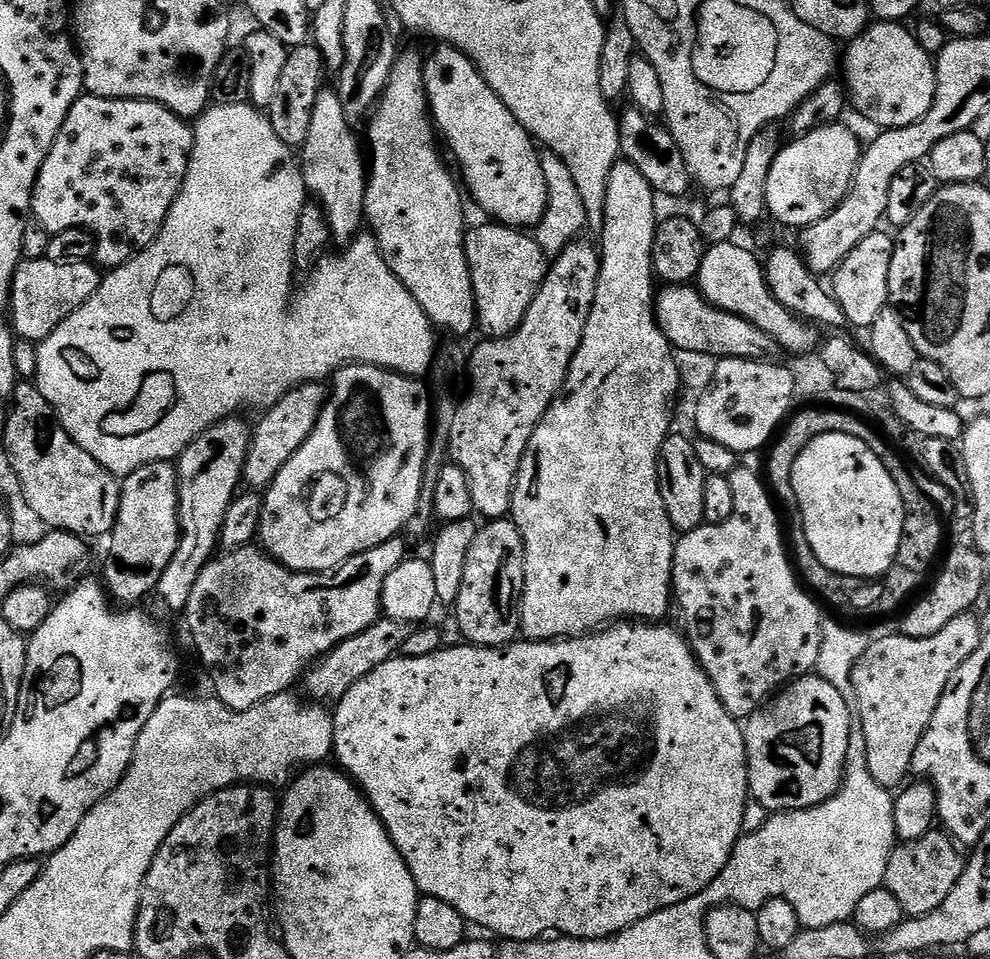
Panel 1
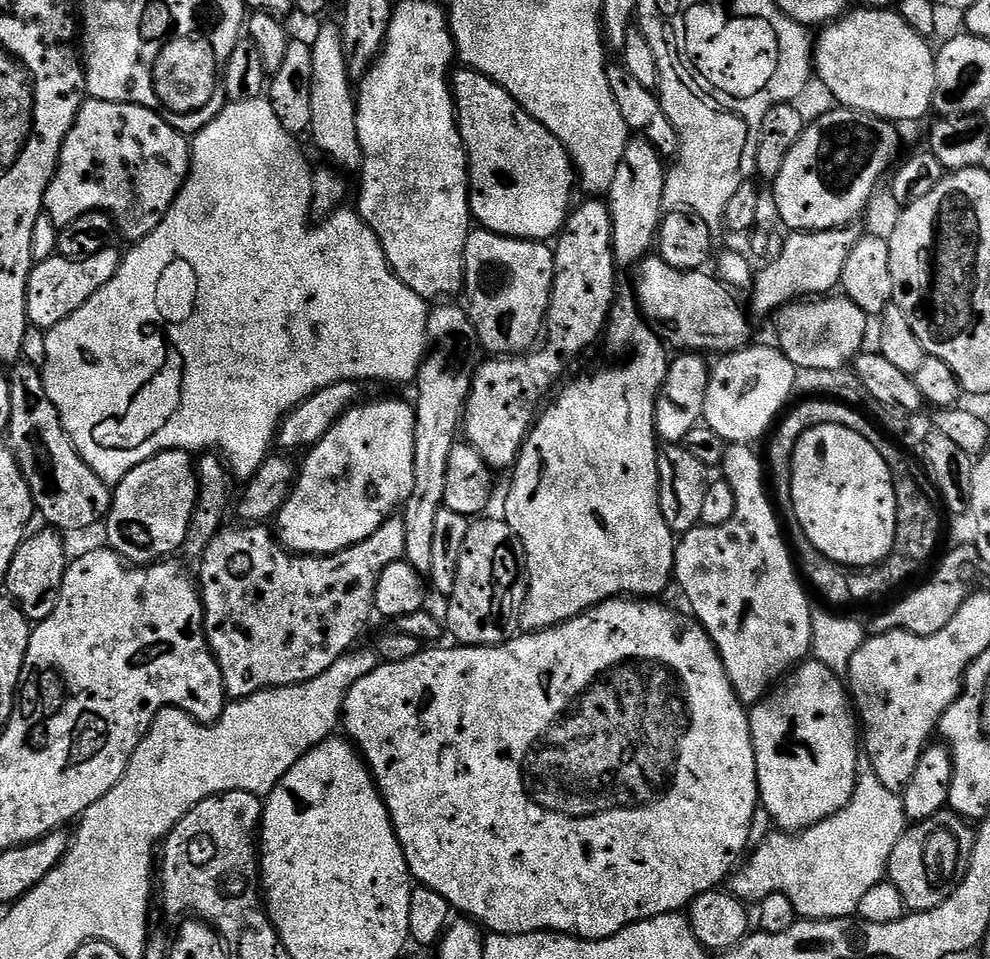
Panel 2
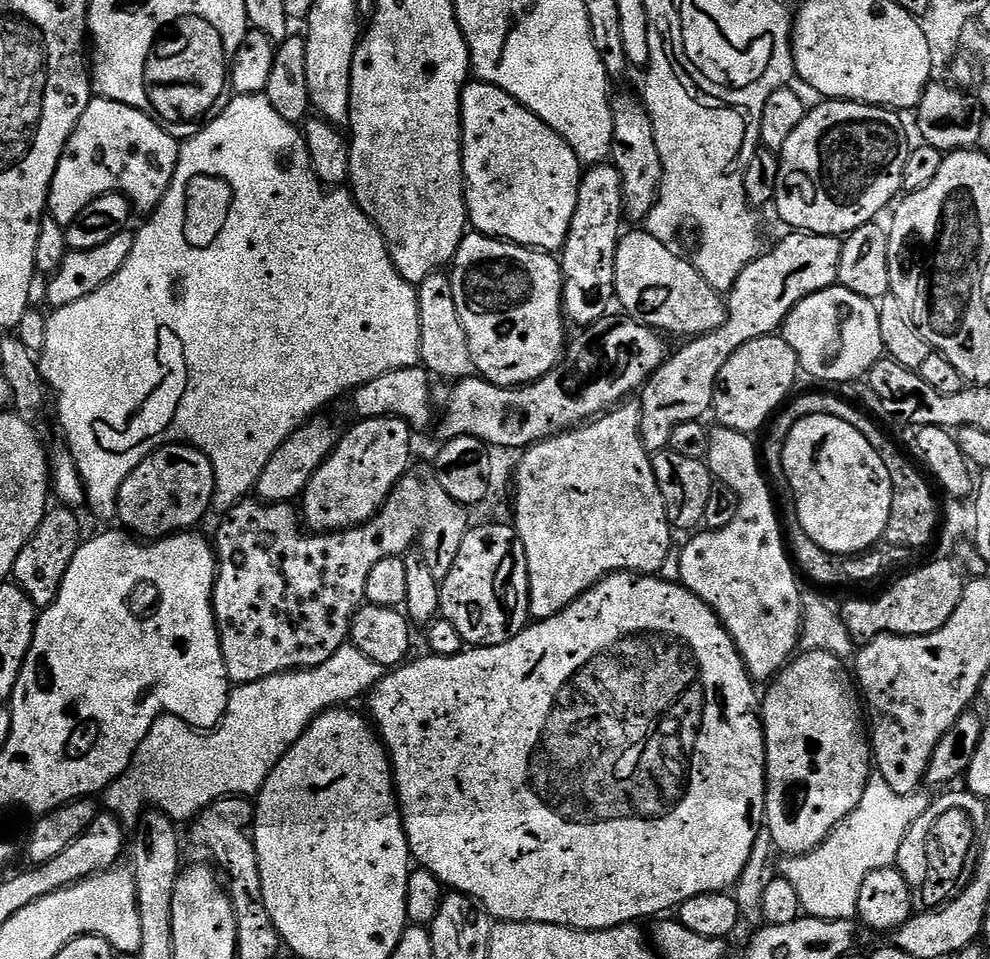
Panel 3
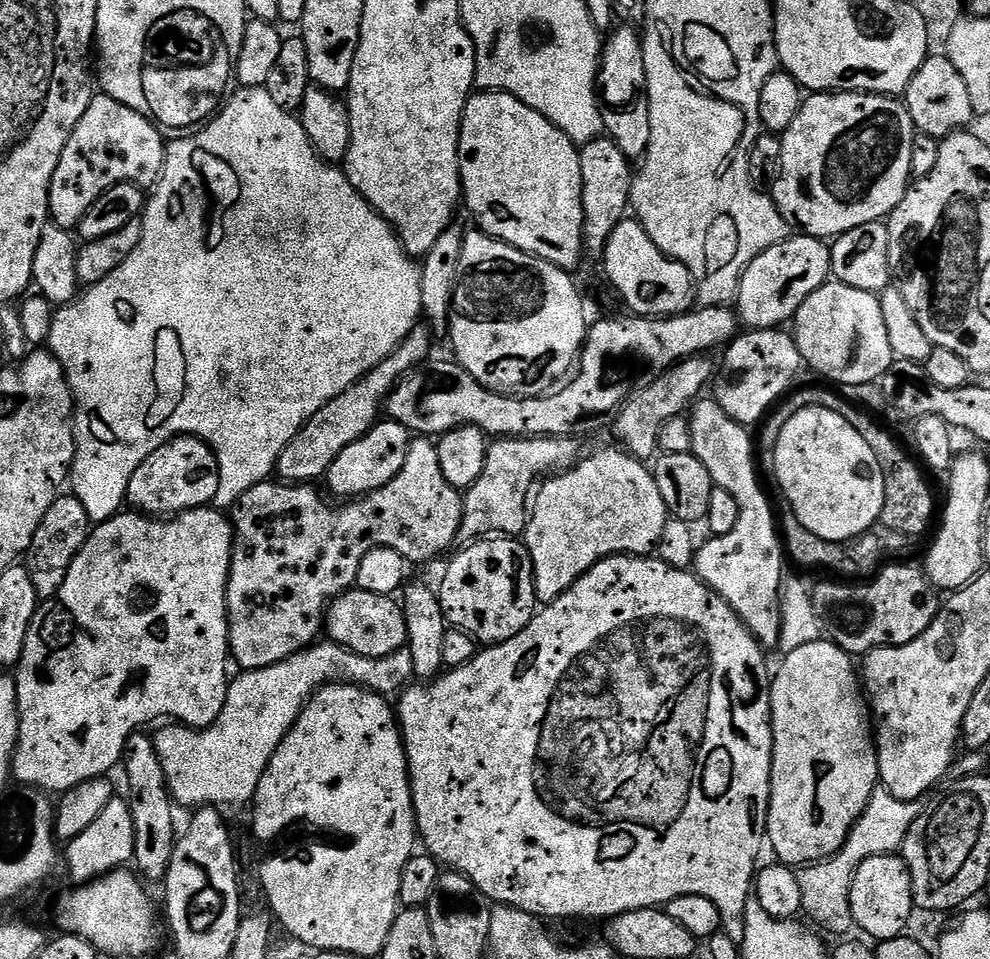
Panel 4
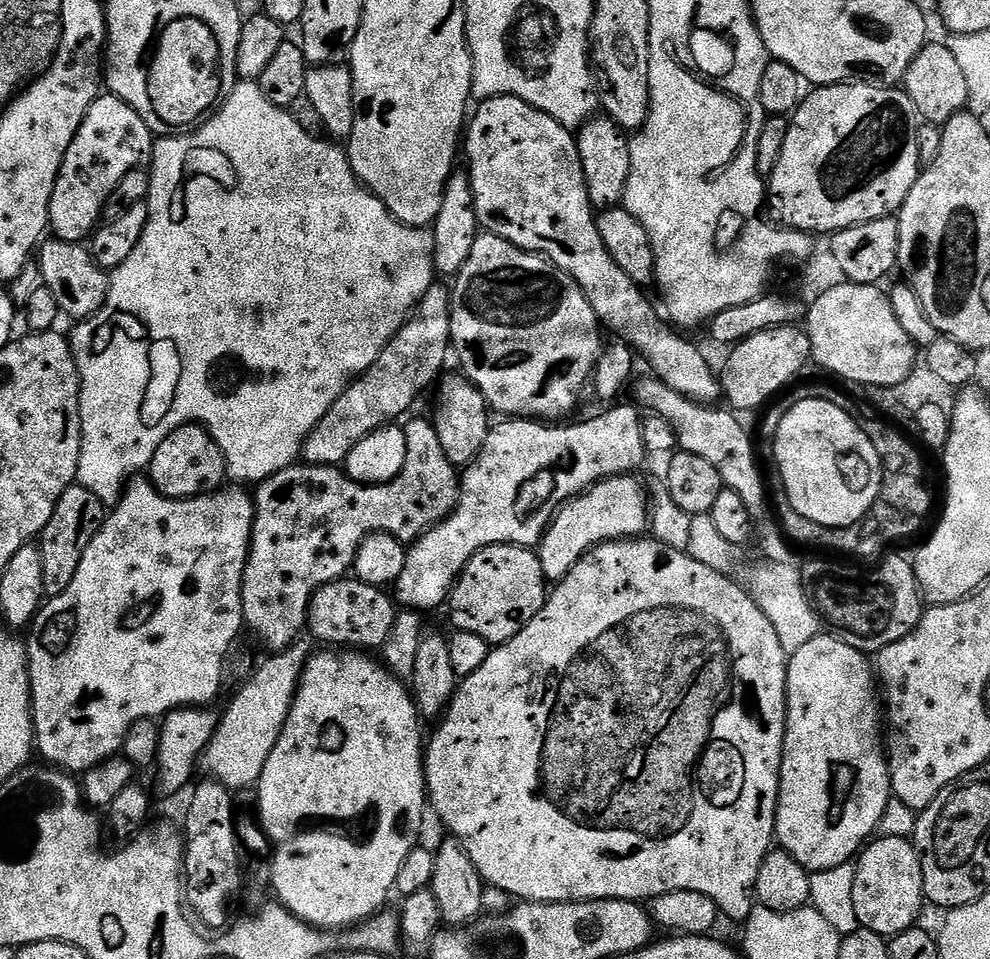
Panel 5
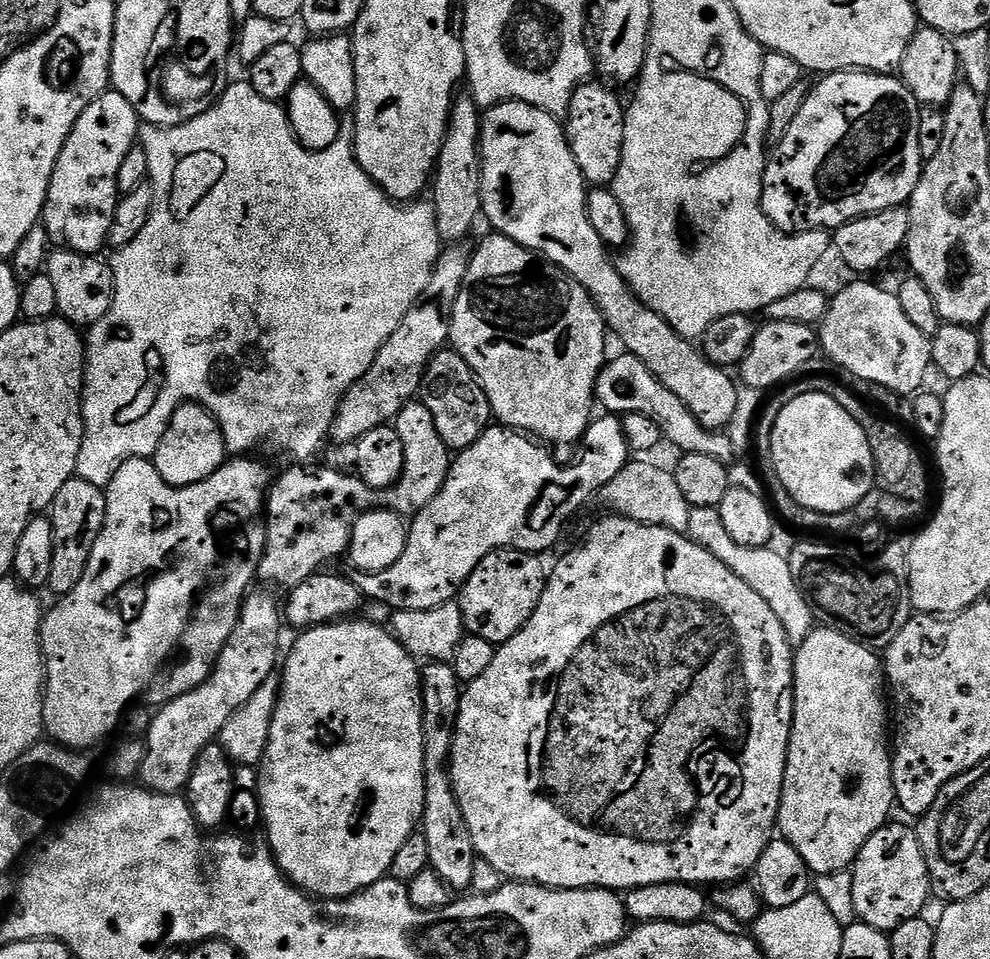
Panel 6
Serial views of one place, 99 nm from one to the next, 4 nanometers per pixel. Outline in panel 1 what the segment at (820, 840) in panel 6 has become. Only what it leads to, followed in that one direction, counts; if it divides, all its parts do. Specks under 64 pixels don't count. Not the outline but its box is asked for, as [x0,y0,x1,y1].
[743,674,852,813]

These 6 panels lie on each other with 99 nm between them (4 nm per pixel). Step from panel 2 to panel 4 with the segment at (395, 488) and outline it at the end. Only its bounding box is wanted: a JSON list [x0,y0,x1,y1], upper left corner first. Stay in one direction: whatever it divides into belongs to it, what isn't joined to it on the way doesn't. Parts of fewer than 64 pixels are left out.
[326,420,409,498]

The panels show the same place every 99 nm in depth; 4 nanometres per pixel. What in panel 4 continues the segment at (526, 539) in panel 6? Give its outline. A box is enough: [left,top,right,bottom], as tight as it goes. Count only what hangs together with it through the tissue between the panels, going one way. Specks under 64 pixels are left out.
[459,355,714,542]

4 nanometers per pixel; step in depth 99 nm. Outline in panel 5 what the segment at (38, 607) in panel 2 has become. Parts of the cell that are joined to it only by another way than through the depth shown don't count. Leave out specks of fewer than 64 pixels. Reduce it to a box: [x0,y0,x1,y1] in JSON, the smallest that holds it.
[38,482,106,598]

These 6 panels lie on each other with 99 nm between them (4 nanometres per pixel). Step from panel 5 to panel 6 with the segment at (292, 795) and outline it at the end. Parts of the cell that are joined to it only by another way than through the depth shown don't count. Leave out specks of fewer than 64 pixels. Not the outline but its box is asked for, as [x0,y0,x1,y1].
[258,618,424,900]

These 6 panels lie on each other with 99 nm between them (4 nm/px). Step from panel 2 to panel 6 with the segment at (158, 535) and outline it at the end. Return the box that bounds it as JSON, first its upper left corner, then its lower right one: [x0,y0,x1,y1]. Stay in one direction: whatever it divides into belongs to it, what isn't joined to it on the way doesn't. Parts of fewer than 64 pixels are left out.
[154,402,228,488]

